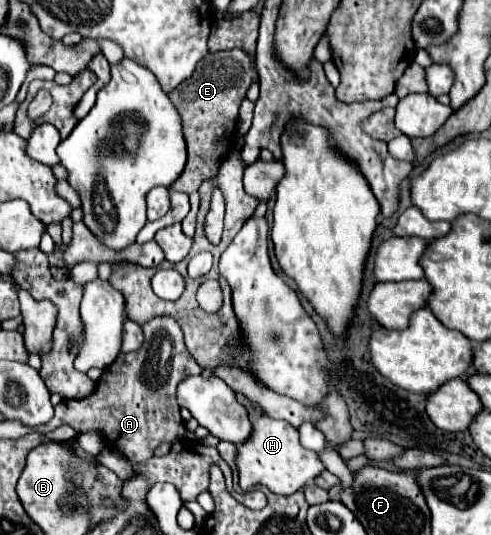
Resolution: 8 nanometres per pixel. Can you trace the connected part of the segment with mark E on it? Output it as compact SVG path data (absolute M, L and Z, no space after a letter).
M235 48L225 52L207 54L195 68L193 76L189 76L175 92L169 92L169 98L183 120L183 136L187 142L187 162L183 174L171 184L171 190L191 194L195 192L203 180L213 178L229 156L237 134L237 118L239 106L245 98L247 88L255 78L255 68L251 66L251 58Z

